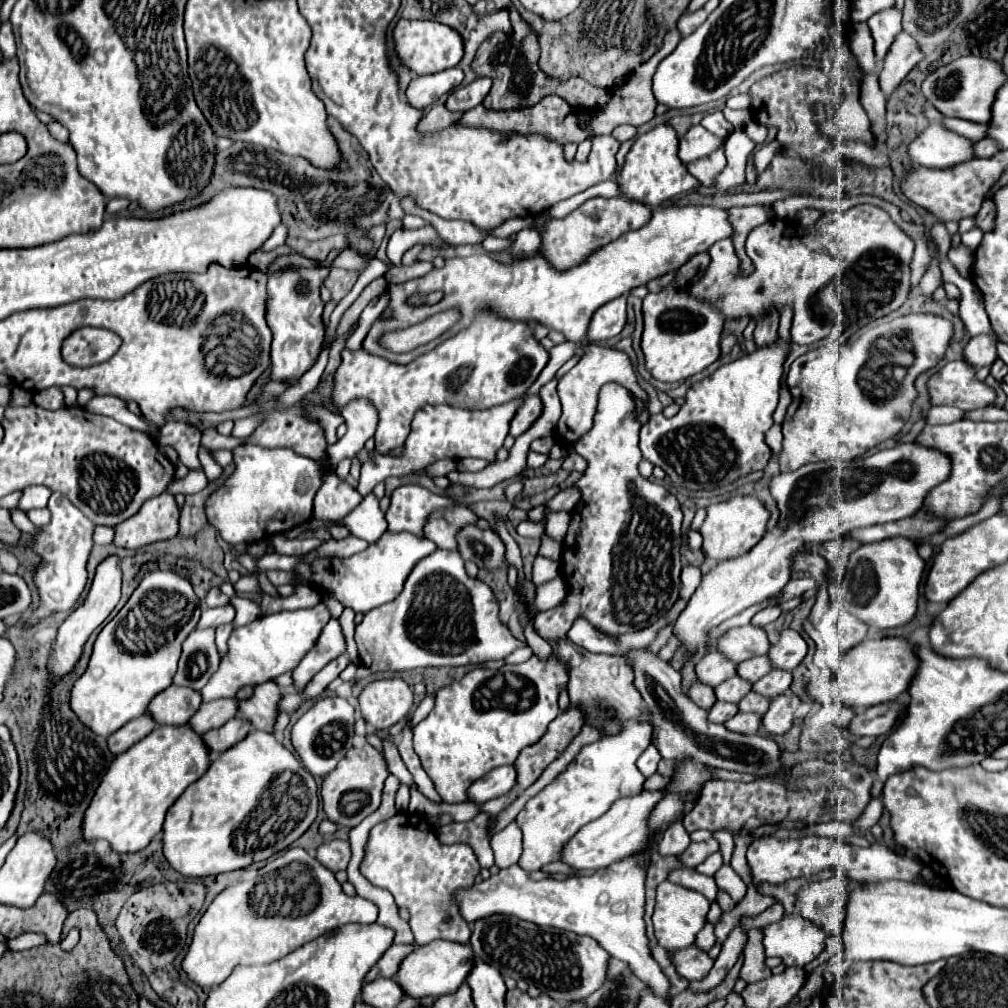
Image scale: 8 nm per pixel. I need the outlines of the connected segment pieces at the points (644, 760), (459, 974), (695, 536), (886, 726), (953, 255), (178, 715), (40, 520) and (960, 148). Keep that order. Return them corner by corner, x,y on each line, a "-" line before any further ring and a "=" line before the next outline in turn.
651,743
649,745
649,749
641,755
641,759
637,761
637,767
639,767
639,771
645,775
645,777
649,777
649,775
653,775
655,771
657,771
657,763
661,761
661,755
659,755
659,749
=
433,941
425,947
417,947
403,961
399,971
395,973
395,981
401,985
407,997
439,997
445,993
457,991
457,987
465,981
473,965
473,951
469,945
453,943
453,941
=
689,529
687,535
685,535
685,545
691,549
691,551
699,551
703,543
701,533
697,529
=
895,701
889,703
881,703
881,705
873,705
867,707
863,711
857,711
857,715
851,719
849,723
849,731
853,735
869,735
869,737
879,737
891,731
895,719
901,713
901,705
=
959,245
959,247
951,247
949,249
949,261
957,267
961,277
971,277
971,267
973,267
973,251
=
167,687
157,697
151,699
147,713
153,717
157,725
181,725
191,719
191,715
199,709
201,695
189,687
=
33,509
33,511
27,511
27,517
29,517
31,523
35,523
37,527
45,527
45,523
49,523
49,519
51,519
49,509
=
929,125
915,141
909,143
911,163
929,169
947,169
973,159
973,141
951,133
939,125

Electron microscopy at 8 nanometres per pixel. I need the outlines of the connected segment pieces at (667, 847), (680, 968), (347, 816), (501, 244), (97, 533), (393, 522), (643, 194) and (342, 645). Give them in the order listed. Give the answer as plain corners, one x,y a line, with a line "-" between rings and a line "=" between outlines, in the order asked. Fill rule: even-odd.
677,821
677,823
673,823
673,827
669,827
663,833
663,837
661,837
659,845
657,845
657,851
661,855
681,855
689,847
689,843
691,843
689,833
685,831
683,823
=
691,945
689,949
673,953
671,959
677,967
677,973
689,981
705,979
705,975
709,975
709,971
713,967
713,959
709,959
709,955
699,951
695,945
=
365,745
363,749
353,747
345,759
339,761
339,765
325,777
321,785
321,801
323,811
329,821
333,821
339,827
355,827
359,825
369,813
373,813
381,803
381,789
383,781
387,779
389,771
385,765
383,755
371,747
=
487,237
487,239
482,242
485,251
503,251
503,249
507,249
507,247
511,247
511,245
513,245
513,239
511,239
511,237
507,237
507,239
=
95,527
95,531
93,531
93,539
95,539
95,543
109,545
111,539
113,539
113,529
111,529
111,527
=
405,485
404,488
395,489
391,495
387,531
407,531
423,537
423,527
429,521
429,515
433,511
445,511
451,507
455,507
455,501
449,497
442,497
418,485
=
667,123
653,127
651,131
643,133
633,143
631,151
625,157
625,165
623,165
617,181
619,181
623,197
647,203
651,209
655,209
663,201
683,195
691,189
697,189
699,193
703,193
701,191
703,185
687,171
687,165
679,159
679,135
=
331,617
329,623
323,627
315,647
295,667
295,671
293,671
293,681
295,683
293,685
303,689
303,685
309,683
309,679
317,671
321,671
333,659
337,659
337,655
345,655
345,653
347,653
347,641
345,641
343,629
339,625
339,619

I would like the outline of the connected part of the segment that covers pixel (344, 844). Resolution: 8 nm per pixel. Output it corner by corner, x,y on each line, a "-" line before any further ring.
343,839
327,841
327,843
323,843
321,847
317,847
315,857
317,857
317,861
319,861
321,865
325,865
325,867
331,869
331,871
347,869
349,859
351,859
349,841
343,841

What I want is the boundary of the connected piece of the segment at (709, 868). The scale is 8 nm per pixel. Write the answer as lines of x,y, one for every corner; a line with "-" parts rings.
717,851
717,853
709,855
709,857
707,857
701,865
697,865
695,869
701,871
701,873
705,873
705,875
713,875
721,865
723,865
723,857
721,857
721,853

